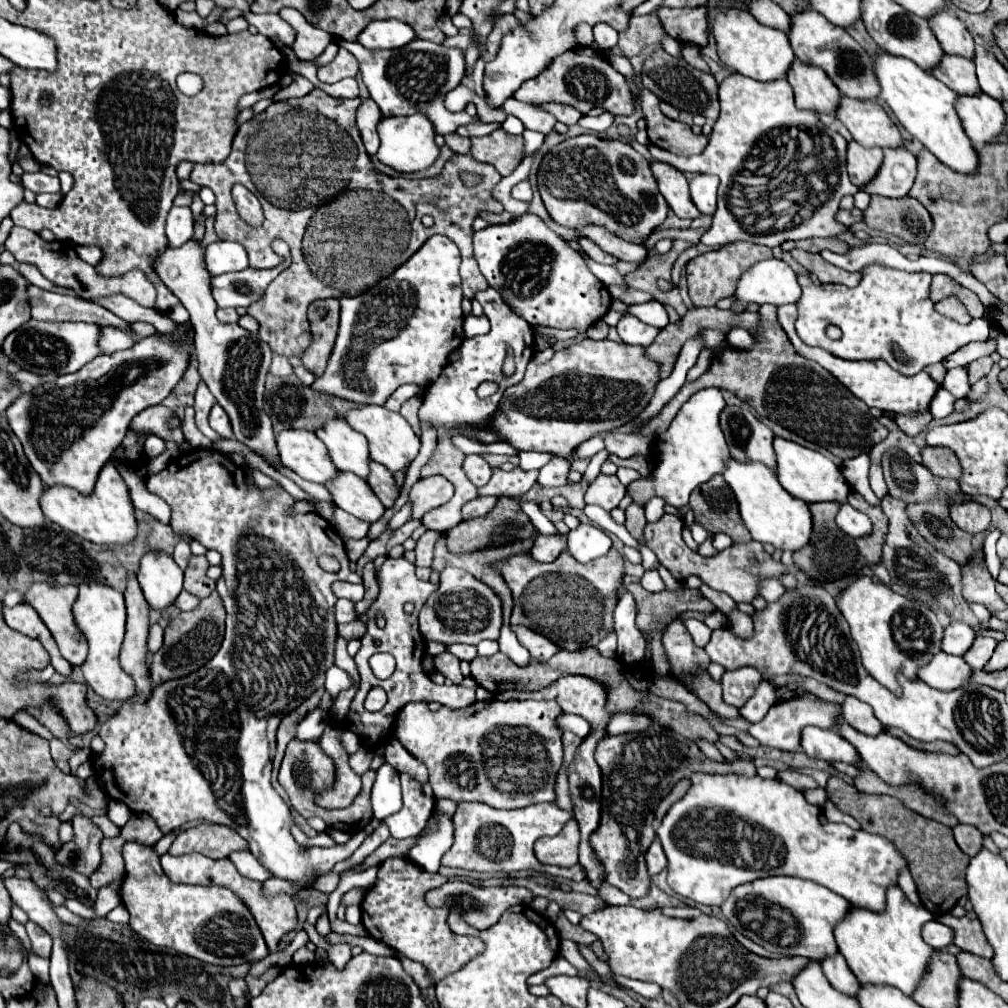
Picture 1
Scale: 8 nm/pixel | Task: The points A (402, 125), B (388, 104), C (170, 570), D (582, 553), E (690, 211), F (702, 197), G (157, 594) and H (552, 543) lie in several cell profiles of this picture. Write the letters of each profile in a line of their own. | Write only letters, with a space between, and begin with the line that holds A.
A
B
C G
D
E
F
H

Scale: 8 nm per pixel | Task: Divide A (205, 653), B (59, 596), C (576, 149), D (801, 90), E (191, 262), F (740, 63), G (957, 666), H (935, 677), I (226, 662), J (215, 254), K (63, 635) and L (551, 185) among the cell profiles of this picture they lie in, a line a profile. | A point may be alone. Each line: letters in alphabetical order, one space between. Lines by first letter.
A
B K
C L
D
E
F
G H
I
J

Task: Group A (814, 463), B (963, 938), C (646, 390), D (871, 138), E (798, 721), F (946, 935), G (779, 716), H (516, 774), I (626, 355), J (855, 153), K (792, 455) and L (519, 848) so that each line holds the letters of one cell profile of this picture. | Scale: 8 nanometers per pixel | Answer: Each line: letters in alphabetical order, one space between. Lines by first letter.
A K
B
C I
D
E G
F
H
J
L

